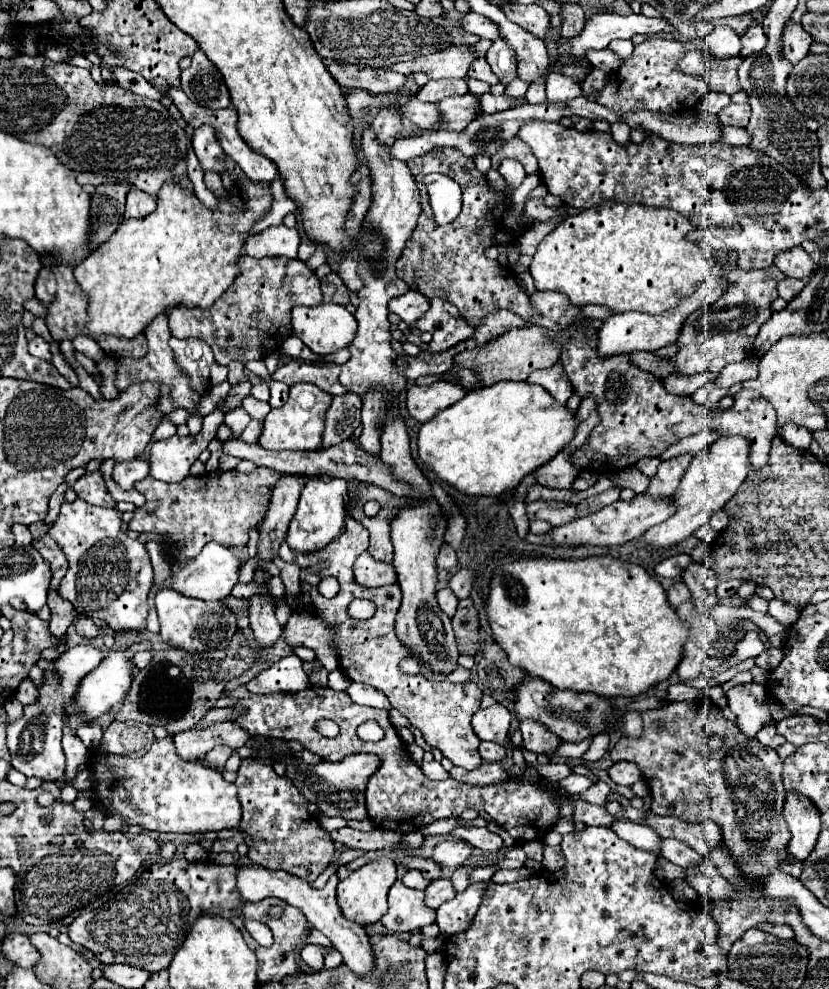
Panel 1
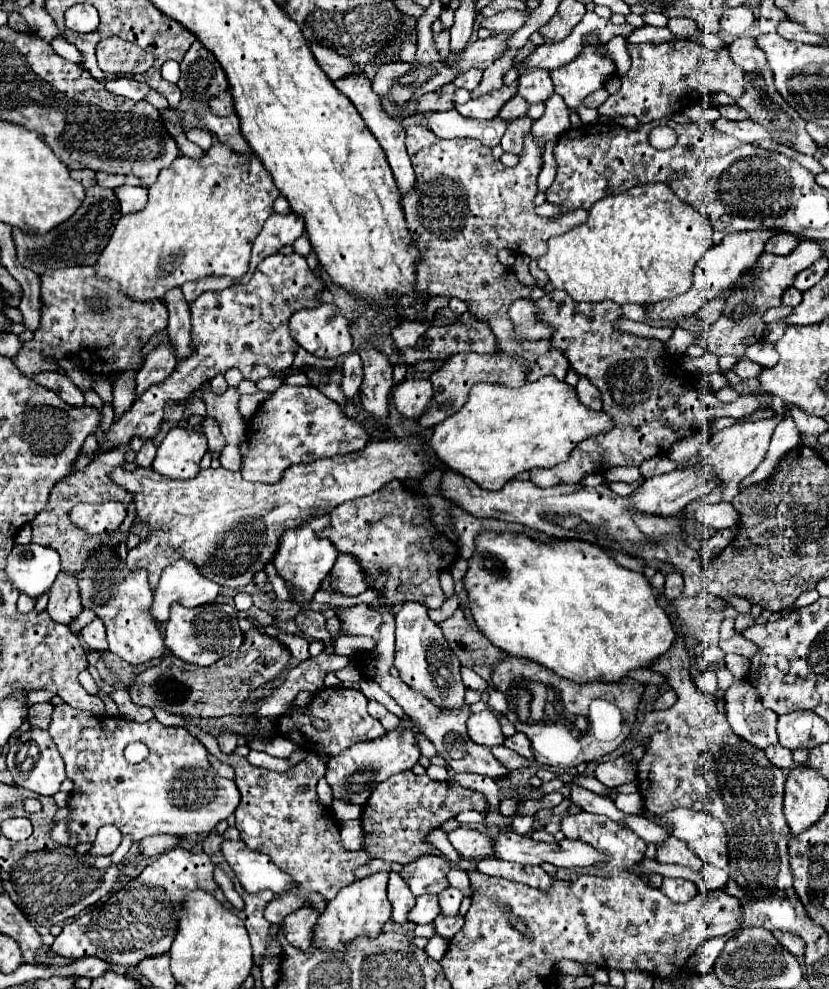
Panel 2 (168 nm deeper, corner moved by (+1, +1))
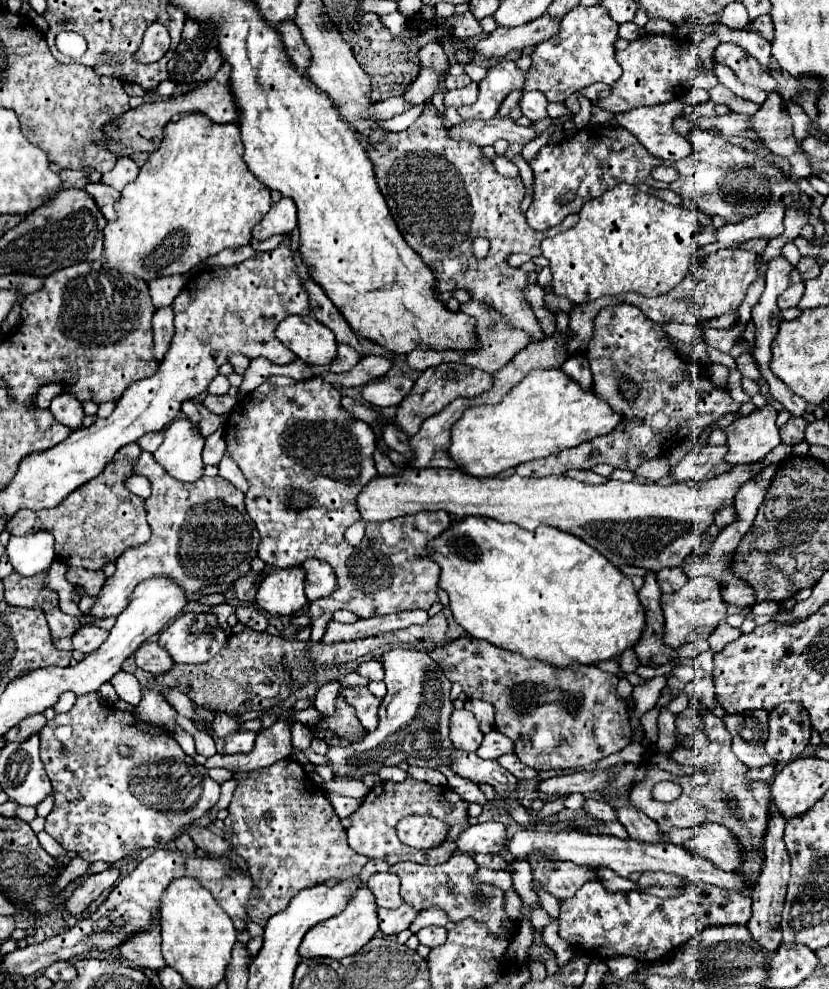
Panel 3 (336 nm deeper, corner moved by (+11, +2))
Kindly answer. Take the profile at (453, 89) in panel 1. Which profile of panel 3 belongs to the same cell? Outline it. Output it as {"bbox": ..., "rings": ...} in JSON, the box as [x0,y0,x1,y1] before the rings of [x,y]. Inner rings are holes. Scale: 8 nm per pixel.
{"bbox":[368,96,412,120],"rings":[[[396,96],[396,98],[388,98],[388,100],[384,100],[382,104],[374,104],[374,108],[370,108],[368,110],[368,116],[372,118],[372,120],[388,120],[388,118],[392,118],[392,116],[396,116],[396,114],[402,114],[402,112],[406,112],[406,110],[410,110],[412,106],[410,104],[404,104],[404,98],[400,96]]]}

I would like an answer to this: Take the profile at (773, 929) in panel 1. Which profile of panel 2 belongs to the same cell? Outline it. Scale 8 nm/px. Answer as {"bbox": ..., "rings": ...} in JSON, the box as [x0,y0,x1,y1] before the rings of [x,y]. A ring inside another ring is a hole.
{"bbox":[778,933,804,961],"rings":[[[782,933],[782,935],[778,937],[778,941],[780,941],[786,949],[790,949],[790,953],[794,953],[796,957],[800,957],[800,961],[802,961],[804,941],[802,941],[798,935],[794,935],[794,933]]]}

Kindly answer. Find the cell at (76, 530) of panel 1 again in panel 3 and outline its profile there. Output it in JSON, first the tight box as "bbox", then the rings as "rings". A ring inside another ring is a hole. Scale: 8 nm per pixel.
{"bbox":[134,642,174,676],"rings":[[[144,642],[134,656],[136,656],[136,664],[154,676],[166,674],[174,664],[172,656],[164,648],[160,648],[156,642]]]}

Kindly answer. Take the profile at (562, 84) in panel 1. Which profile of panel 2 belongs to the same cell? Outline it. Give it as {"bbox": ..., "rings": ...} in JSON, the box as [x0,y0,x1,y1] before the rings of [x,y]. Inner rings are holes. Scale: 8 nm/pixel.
{"bbox":[532,93,570,149],"rings":[[[552,93],[550,99],[546,99],[546,113],[542,119],[538,119],[532,125],[532,137],[538,143],[538,147],[544,149],[548,141],[554,141],[558,135],[570,129],[570,117],[568,117],[568,107],[562,101],[558,93]]]}

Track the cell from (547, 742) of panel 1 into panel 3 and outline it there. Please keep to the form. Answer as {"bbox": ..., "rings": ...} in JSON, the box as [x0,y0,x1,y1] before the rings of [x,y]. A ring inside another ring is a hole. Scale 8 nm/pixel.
{"bbox":[476,730,514,760],"rings":[[[496,730],[488,732],[488,734],[484,736],[480,748],[476,750],[476,754],[478,754],[480,758],[490,758],[490,760],[498,760],[500,756],[510,754],[510,752],[514,752],[512,742],[510,742],[508,738],[504,738],[504,736],[502,736],[500,732],[496,732]]]}

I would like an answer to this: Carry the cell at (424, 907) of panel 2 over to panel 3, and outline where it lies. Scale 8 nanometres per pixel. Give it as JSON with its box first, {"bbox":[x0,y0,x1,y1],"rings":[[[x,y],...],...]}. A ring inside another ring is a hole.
{"bbox":[378,904,416,936],"rings":[[[402,904],[398,906],[396,910],[384,910],[384,908],[378,908],[378,920],[380,920],[380,930],[386,934],[386,936],[396,936],[400,934],[402,930],[406,930],[412,920],[416,918],[416,910],[410,906],[410,904]]]}

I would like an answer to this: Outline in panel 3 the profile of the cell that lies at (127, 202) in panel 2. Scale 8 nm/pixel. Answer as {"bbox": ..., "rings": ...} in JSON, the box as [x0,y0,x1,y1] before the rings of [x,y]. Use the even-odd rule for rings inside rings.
{"bbox":[84,184,120,220],"rings":[[[86,184],[84,188],[94,202],[98,204],[100,212],[104,214],[106,220],[116,220],[116,212],[114,212],[114,202],[120,198],[120,192],[116,192],[114,188],[110,188],[108,184]]]}

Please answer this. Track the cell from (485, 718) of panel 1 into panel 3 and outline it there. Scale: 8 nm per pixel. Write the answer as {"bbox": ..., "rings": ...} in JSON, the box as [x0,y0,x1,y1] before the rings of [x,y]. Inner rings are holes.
{"bbox":[450,710,482,752],"rings":[[[454,710],[450,716],[450,740],[458,750],[474,752],[482,742],[476,718],[468,710]]]}

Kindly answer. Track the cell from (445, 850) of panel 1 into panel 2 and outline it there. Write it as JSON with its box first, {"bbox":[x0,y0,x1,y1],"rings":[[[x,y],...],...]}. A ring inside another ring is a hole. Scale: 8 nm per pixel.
{"bbox":[448,829,492,859],"rings":[[[454,829],[448,833],[448,839],[464,859],[484,859],[492,855],[490,837],[476,829]]]}

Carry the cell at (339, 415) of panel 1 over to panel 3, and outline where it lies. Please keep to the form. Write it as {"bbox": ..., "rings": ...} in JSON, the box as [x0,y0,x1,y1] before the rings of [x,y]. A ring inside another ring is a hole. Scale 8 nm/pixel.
{"bbox":[330,344,360,374],"rings":[[[338,344],[338,356],[332,360],[330,370],[336,374],[348,372],[354,368],[356,362],[360,362],[360,352],[356,352],[354,348],[348,348],[346,344]]]}

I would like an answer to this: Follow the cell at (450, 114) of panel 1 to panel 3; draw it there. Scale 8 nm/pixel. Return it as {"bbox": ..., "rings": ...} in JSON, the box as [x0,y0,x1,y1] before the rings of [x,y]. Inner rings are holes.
{"bbox":[458,62,524,120],"rings":[[[498,62],[496,66],[488,68],[484,80],[480,82],[480,94],[476,104],[460,106],[458,114],[464,120],[490,120],[498,114],[502,100],[512,92],[524,86],[522,70],[516,62]]]}

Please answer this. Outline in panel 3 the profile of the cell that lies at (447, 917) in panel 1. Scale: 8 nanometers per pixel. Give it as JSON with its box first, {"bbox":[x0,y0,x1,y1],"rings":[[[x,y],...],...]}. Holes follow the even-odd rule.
{"bbox":[418,926,446,948],"rings":[[[426,926],[422,928],[418,934],[420,944],[428,946],[428,948],[436,948],[442,946],[446,942],[446,928],[438,928],[438,926]]]}

